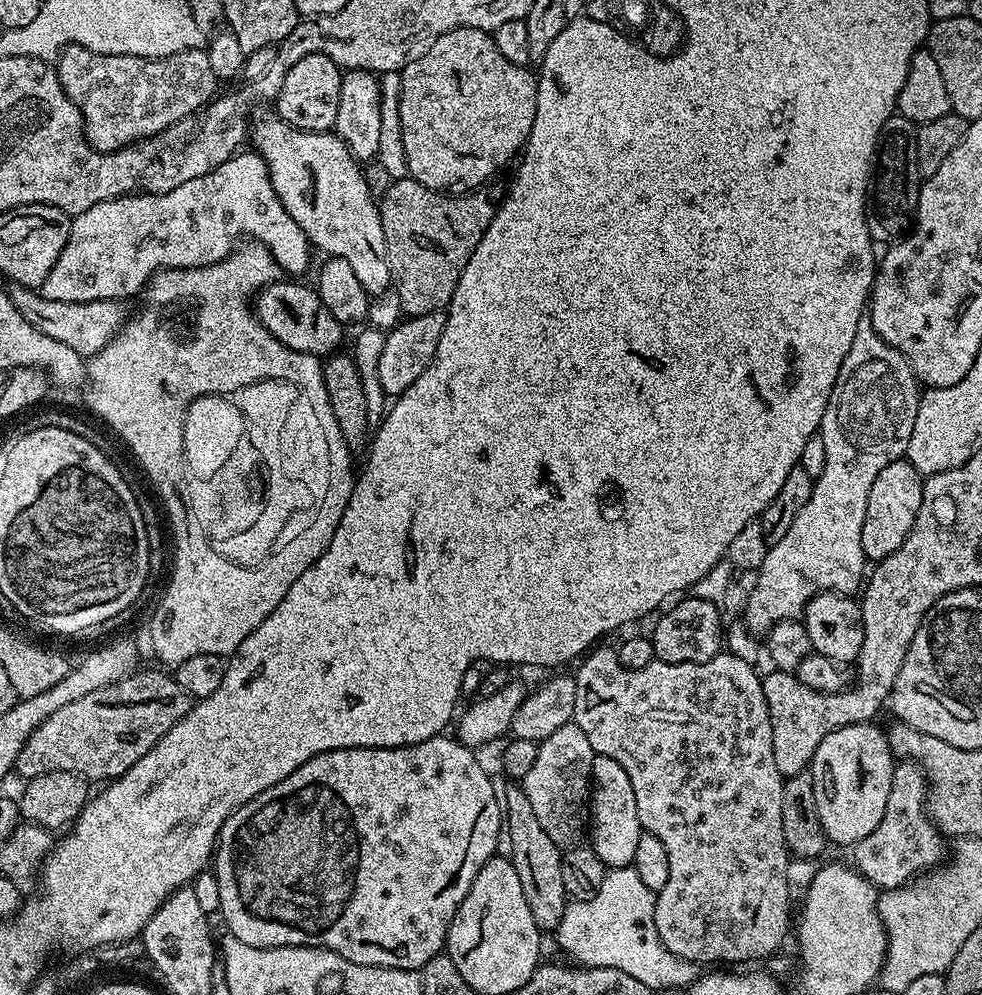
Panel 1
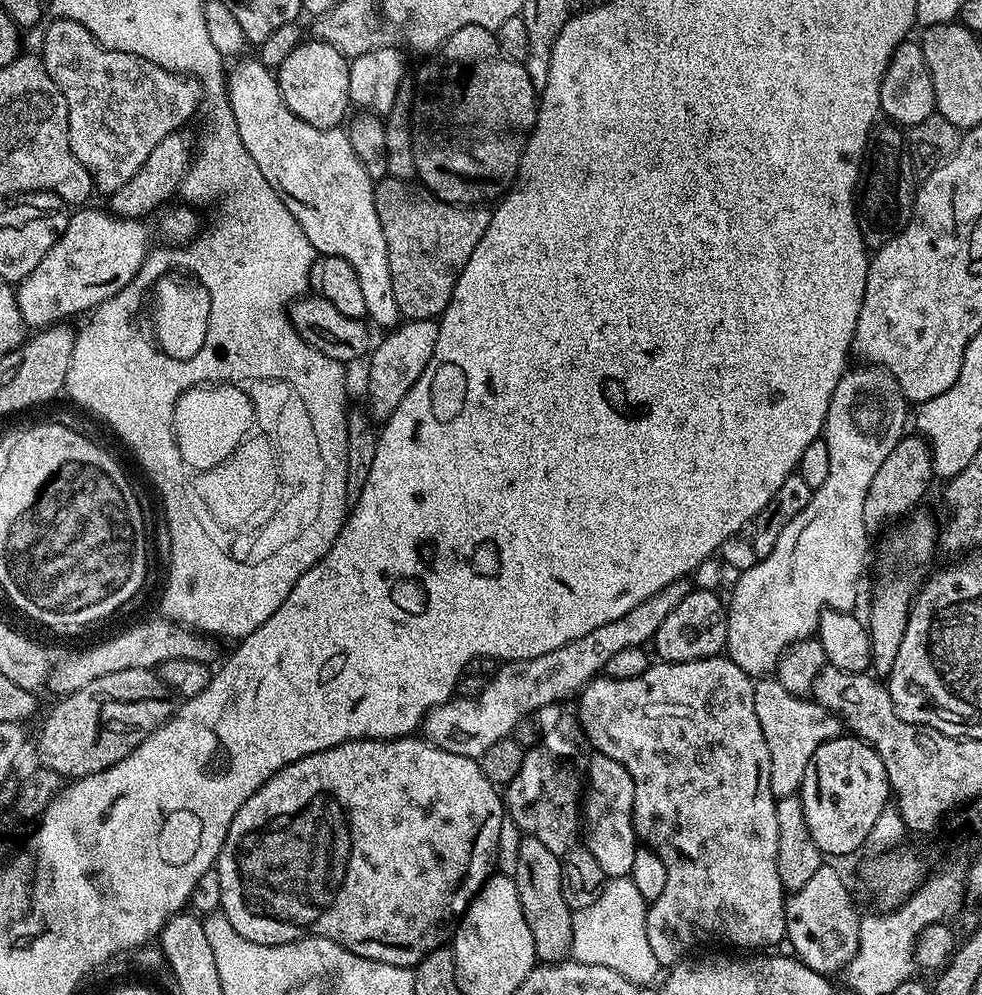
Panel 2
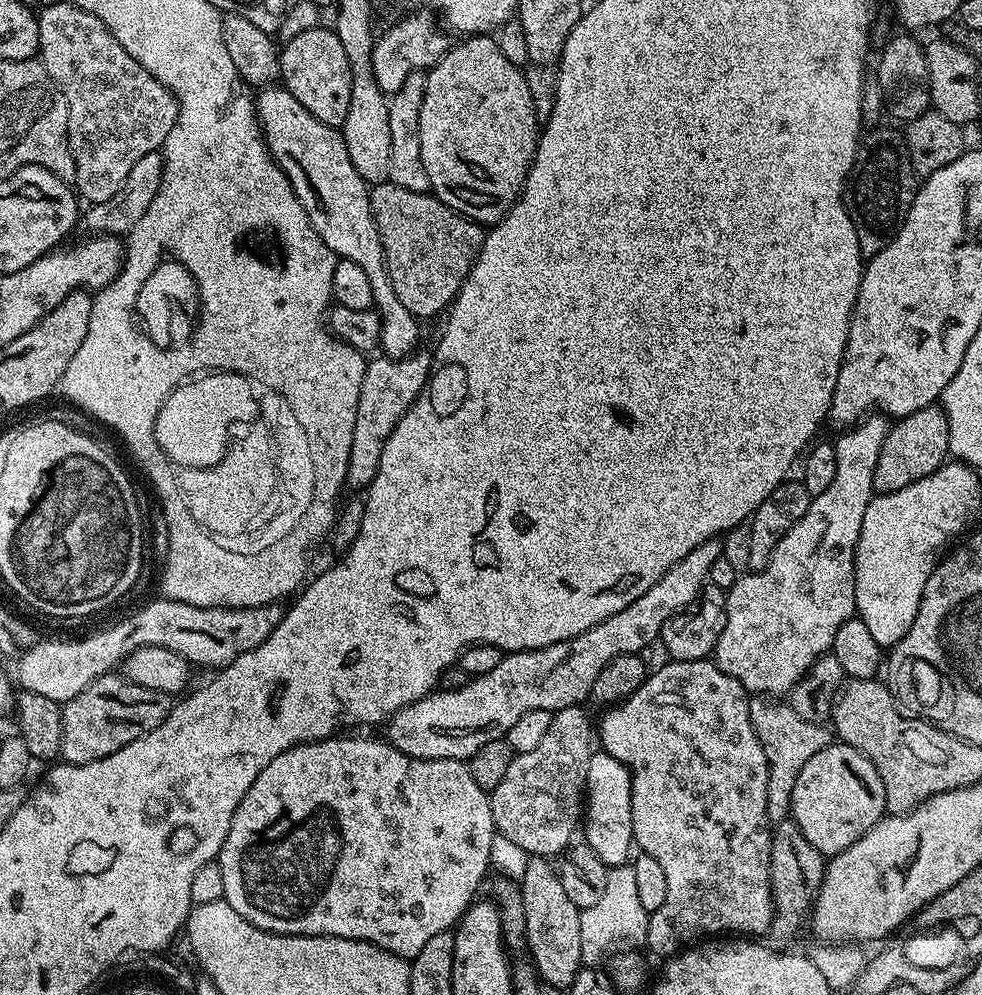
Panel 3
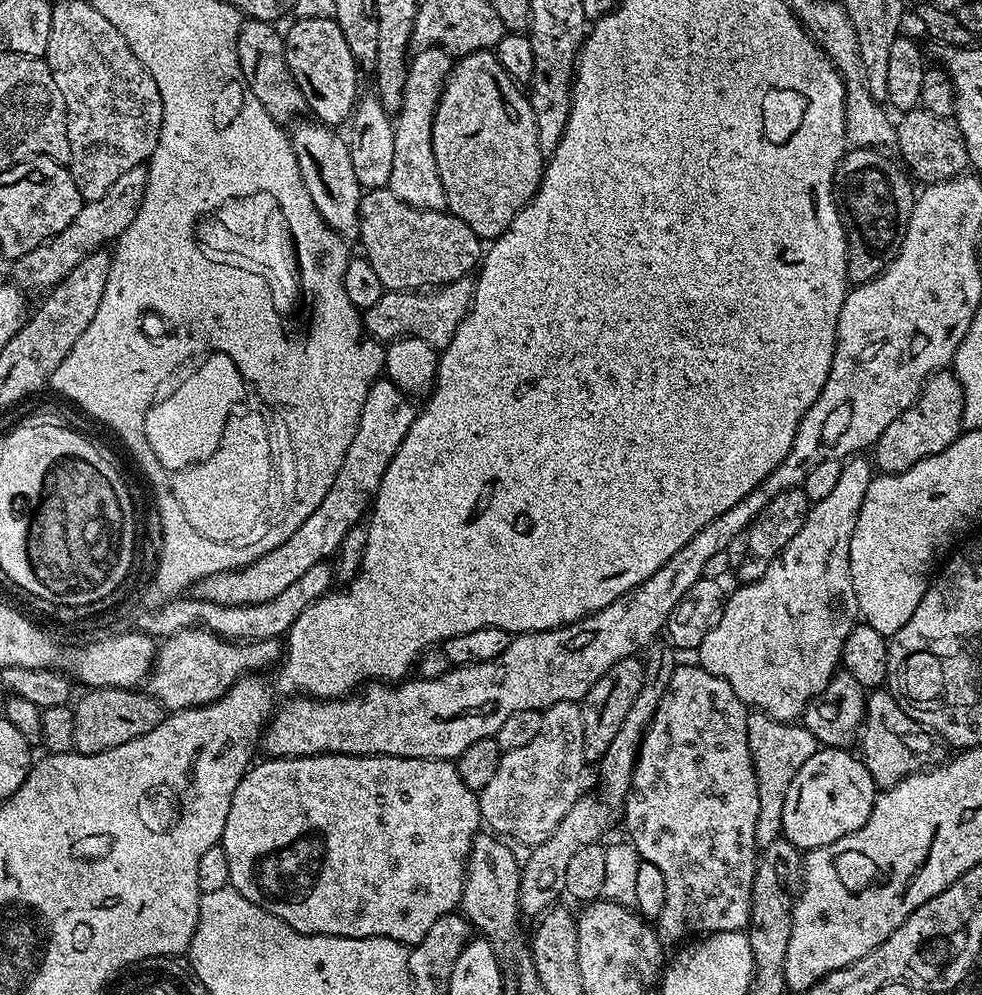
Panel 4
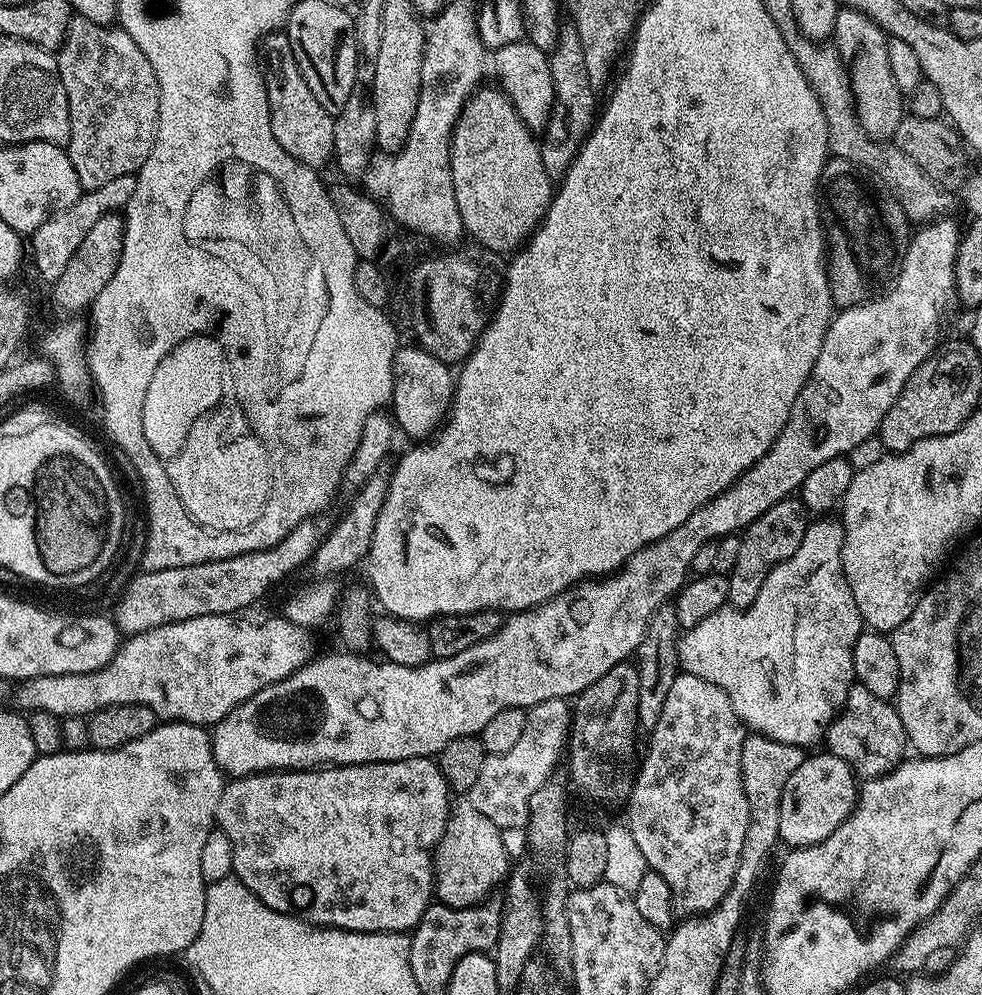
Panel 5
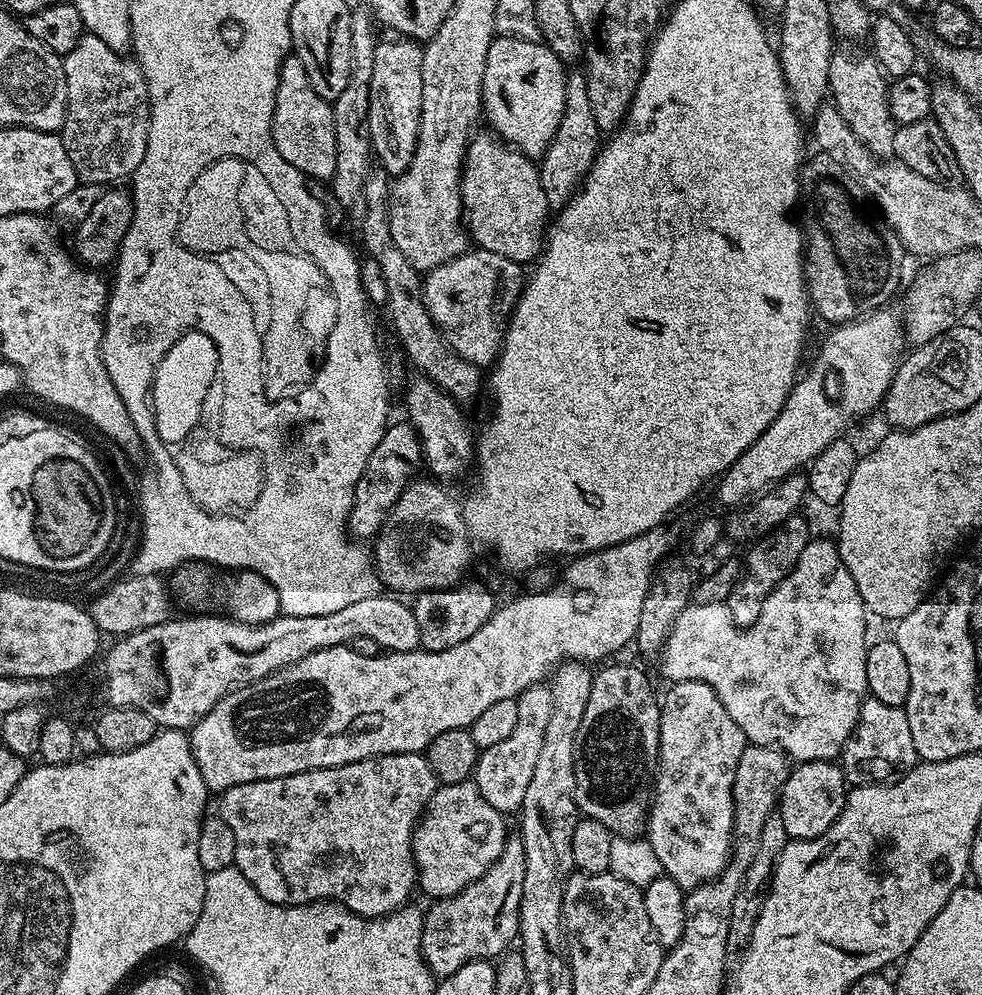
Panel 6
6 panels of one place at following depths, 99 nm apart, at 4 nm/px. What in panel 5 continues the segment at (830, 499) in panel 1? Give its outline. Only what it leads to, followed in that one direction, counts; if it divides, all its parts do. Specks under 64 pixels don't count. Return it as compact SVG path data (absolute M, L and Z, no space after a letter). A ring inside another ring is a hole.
M816 518L809 523L804 530L802 542L798 542L798 550L790 554L762 582L762 590L758 590L758 598L748 608L735 609L731 606L719 608L717 612L704 616L696 621L691 628L687 629L681 635L680 643L676 646L676 658L680 672L689 672L722 690L726 698L730 698L730 706L738 714L738 718L745 726L745 729L751 730L755 735L774 738L778 742L792 744L795 748L805 750L811 749L811 744L816 744L825 739L828 726L836 718L836 713L844 706L844 699L847 698L849 690L854 683L854 662L852 661L852 651L854 642L859 638L862 631L862 621L860 611L854 602L854 594L846 582L846 574L842 566L842 546L844 545L844 526L839 519L828 520L832 518Z

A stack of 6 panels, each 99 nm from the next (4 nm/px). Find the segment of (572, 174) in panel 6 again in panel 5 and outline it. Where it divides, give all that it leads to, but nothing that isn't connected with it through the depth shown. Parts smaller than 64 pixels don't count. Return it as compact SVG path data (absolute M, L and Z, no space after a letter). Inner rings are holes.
M561 27L558 42L548 56L548 65L550 66L554 96L552 113L548 124L542 130L540 153L542 154L542 166L546 166L546 174L553 182L556 182L568 171L578 150L584 145L589 132L592 131L598 100L596 104L597 93L590 86L590 80L586 74L586 58L582 50L582 42L578 38L575 28Z

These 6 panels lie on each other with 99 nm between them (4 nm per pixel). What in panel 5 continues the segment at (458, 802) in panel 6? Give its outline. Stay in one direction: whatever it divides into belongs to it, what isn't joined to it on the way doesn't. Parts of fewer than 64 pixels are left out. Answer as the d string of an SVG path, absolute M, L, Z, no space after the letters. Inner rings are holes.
M467 802L453 803L444 834L437 842L432 858L434 896L448 908L470 908L489 899L492 887L509 875L508 852L504 849L502 829L490 818L478 814Z

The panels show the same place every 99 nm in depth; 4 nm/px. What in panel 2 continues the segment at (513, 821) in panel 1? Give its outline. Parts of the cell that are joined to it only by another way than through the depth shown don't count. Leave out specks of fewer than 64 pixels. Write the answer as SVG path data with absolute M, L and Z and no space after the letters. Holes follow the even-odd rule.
M524 836L516 848L516 872L514 879L518 886L518 898L522 902L522 914L526 914L526 926L534 938L537 961L545 964L559 964L569 959L574 938L572 918L574 909L562 898L562 866L560 857L548 849L538 838Z

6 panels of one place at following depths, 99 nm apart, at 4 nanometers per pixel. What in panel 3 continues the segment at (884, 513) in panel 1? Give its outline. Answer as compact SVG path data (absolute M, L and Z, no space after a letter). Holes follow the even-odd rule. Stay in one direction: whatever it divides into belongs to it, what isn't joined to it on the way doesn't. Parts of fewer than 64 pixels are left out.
M940 406L923 408L909 416L901 416L889 427L886 442L882 442L882 451L878 453L878 466L874 466L873 493L902 490L902 486L910 486L918 482L918 478L926 478L926 474L934 474L949 459L948 423L944 417L944 409Z

